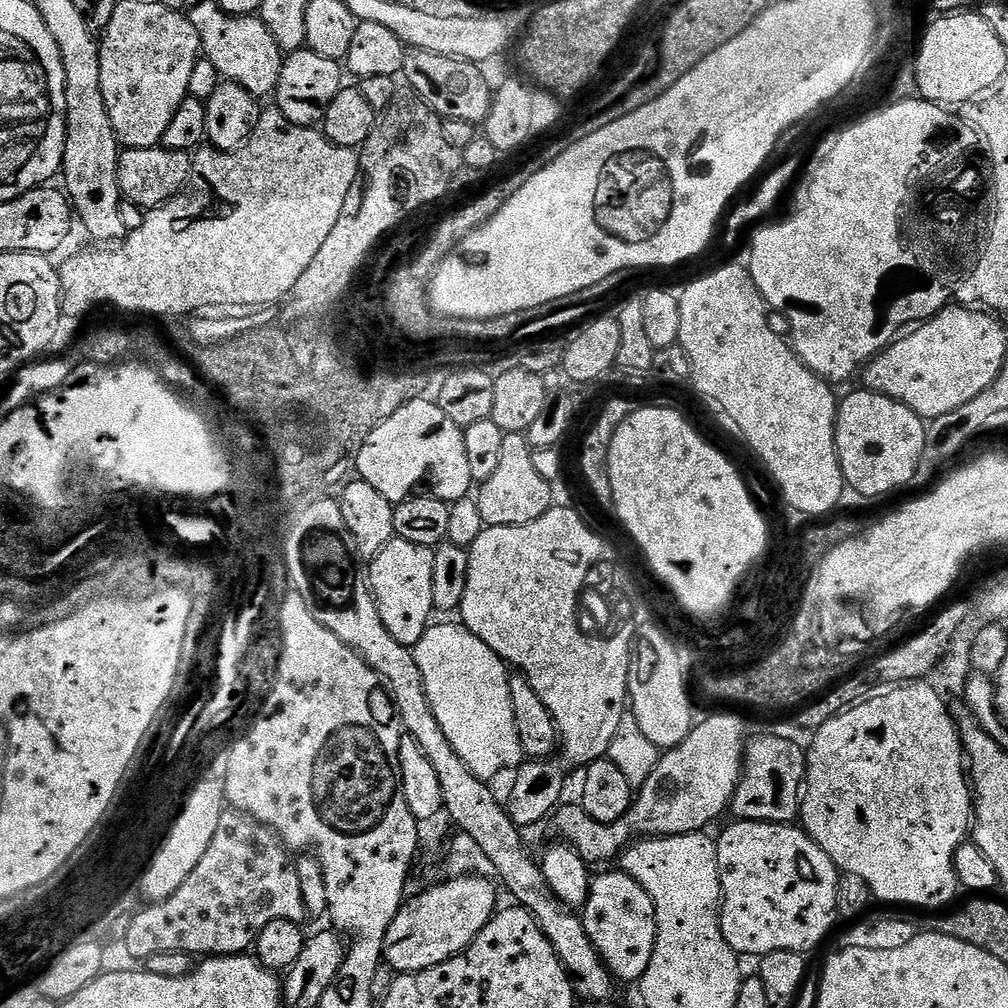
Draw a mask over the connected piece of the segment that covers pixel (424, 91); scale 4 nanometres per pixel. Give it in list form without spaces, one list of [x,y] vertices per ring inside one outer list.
[[[408,48],[404,54],[403,79],[408,79],[408,84],[413,93],[424,100],[444,120],[457,120],[458,122],[470,122],[477,126],[483,125],[487,116],[492,113],[493,89],[488,89],[488,80],[480,73],[477,65],[466,60],[455,60],[452,56],[439,56],[430,54],[421,48]]]

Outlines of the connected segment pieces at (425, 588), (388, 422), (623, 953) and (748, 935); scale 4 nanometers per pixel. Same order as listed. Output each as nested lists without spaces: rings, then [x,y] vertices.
[[[393,538],[386,546],[382,546],[380,553],[371,557],[370,564],[372,569],[369,572],[367,569],[366,580],[372,583],[370,595],[376,602],[382,626],[386,626],[394,642],[414,646],[430,627],[431,616],[434,616],[433,549]]]
[[[428,398],[411,400],[390,418],[379,421],[355,455],[359,479],[374,486],[393,506],[423,489],[423,484],[436,499],[449,502],[465,499],[474,488],[463,431],[446,418],[439,403],[431,404]]]
[[[604,872],[591,881],[592,889],[582,909],[586,934],[602,962],[617,981],[639,982],[652,961],[656,945],[654,902],[627,872]]]
[[[753,820],[732,822],[716,840],[720,871],[720,925],[724,941],[741,957],[759,958],[775,952],[808,954],[838,923],[837,906],[841,873],[836,863],[814,843],[808,833],[786,824],[763,824]]]

